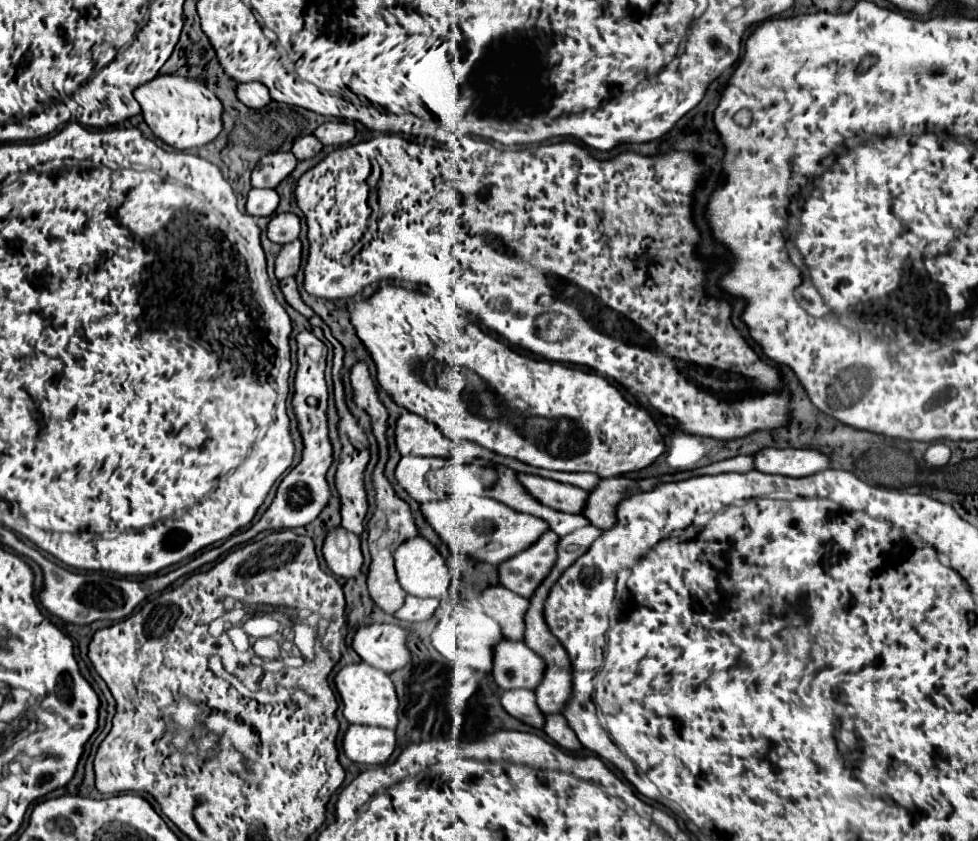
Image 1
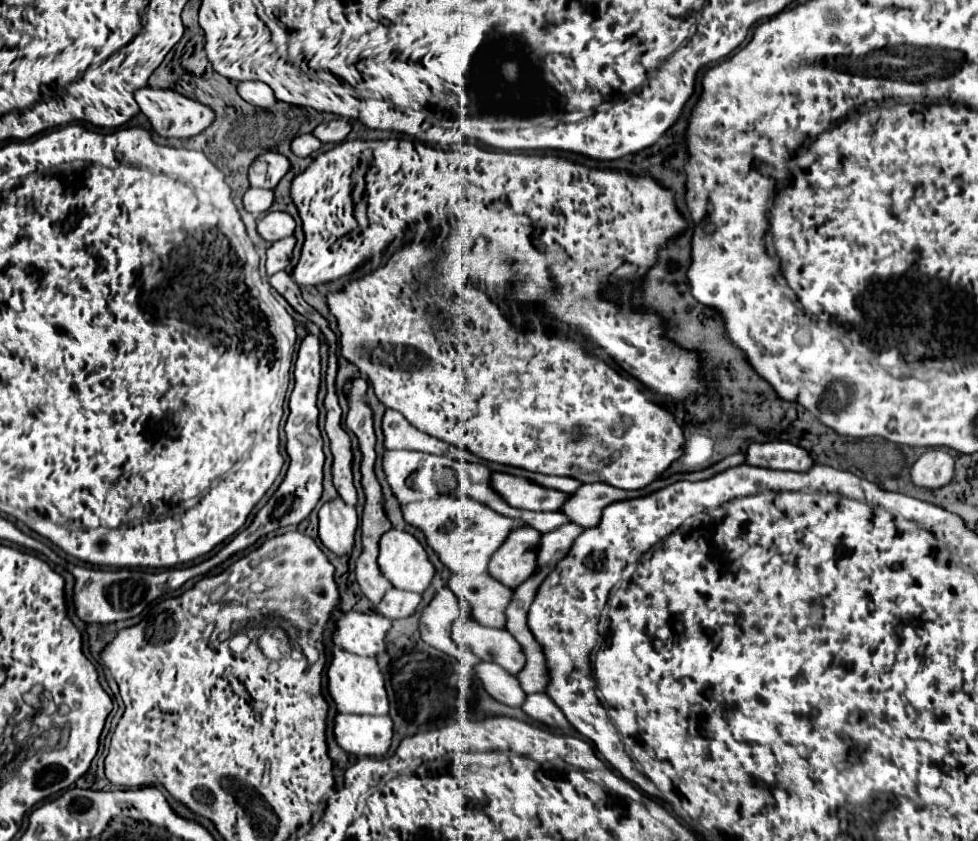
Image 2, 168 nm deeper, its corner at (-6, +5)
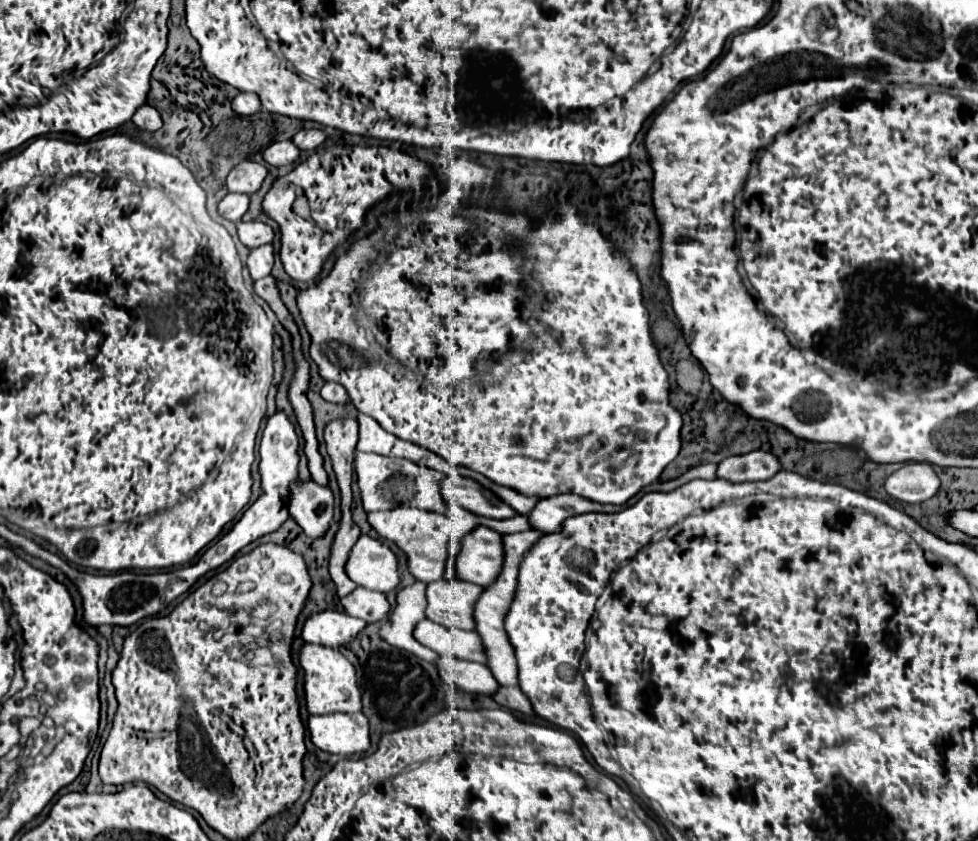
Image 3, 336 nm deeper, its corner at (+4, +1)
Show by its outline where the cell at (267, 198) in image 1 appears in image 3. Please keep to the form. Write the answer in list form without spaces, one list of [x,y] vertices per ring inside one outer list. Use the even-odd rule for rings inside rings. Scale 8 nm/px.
[[[228,193],[220,205],[218,205],[218,213],[230,221],[240,221],[242,215],[248,211],[250,205],[250,197],[242,195],[242,193]]]

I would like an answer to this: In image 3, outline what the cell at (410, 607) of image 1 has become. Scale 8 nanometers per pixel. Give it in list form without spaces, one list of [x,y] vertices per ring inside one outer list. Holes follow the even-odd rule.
[[[358,587],[348,597],[342,597],[340,601],[342,601],[348,615],[358,617],[358,619],[366,619],[366,623],[386,621],[392,611],[392,605],[384,593],[366,591],[362,587]]]

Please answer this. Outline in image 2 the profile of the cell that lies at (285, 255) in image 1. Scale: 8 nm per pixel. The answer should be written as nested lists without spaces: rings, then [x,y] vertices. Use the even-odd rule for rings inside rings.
[[[286,237],[280,241],[274,241],[268,249],[268,261],[266,261],[266,273],[274,275],[282,269],[286,269],[290,265],[290,257],[292,257],[292,249],[296,245],[294,237]]]

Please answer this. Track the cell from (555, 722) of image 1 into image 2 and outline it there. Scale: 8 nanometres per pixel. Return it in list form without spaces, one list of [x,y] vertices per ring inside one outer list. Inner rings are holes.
[[[530,693],[526,695],[522,703],[522,711],[528,713],[532,719],[548,725],[550,729],[558,731],[570,731],[570,723],[562,715],[562,711],[556,707],[556,703],[546,693]]]

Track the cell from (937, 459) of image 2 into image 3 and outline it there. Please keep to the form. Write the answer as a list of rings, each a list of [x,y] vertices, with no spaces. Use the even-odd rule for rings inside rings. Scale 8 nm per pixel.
[[[904,463],[886,479],[884,487],[904,503],[922,503],[938,491],[940,479],[930,463]]]

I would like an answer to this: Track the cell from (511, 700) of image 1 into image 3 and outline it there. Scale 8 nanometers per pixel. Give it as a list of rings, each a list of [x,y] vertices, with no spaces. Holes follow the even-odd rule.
[[[442,655],[438,661],[438,673],[448,685],[456,685],[462,691],[488,695],[492,697],[500,683],[494,679],[494,675],[486,669],[486,665],[474,663],[474,661],[462,661],[454,659],[450,655]]]

